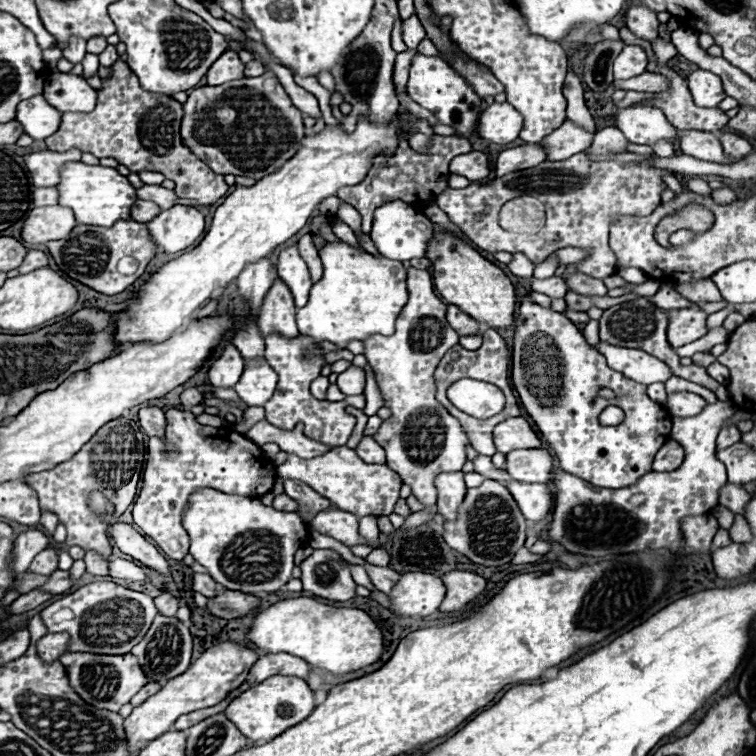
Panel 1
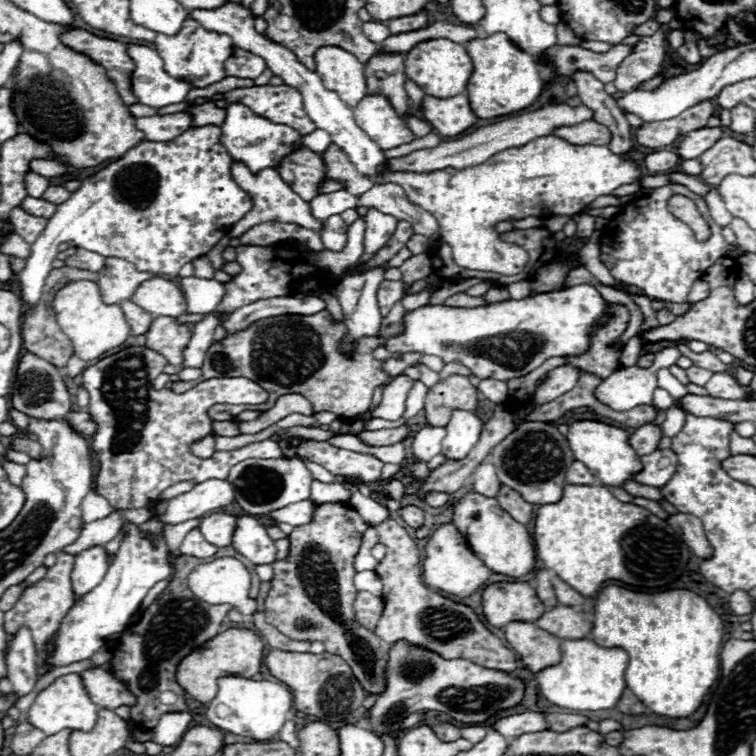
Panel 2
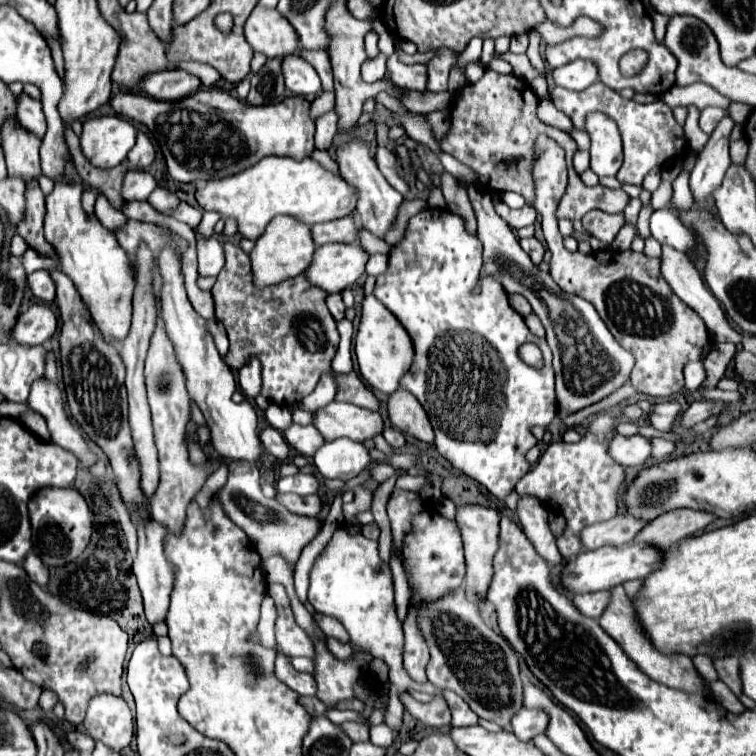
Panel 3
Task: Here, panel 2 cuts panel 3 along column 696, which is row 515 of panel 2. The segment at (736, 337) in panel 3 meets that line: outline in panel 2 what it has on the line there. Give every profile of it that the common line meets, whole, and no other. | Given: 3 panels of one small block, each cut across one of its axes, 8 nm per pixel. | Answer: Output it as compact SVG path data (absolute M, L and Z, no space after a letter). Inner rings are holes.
M302 500L302 502L290 504L286 508L274 510L274 512L270 512L270 516L276 522L286 522L286 524L292 524L292 526L300 526L300 524L306 524L306 522L312 520L312 512L314 512L314 502L312 500Z

